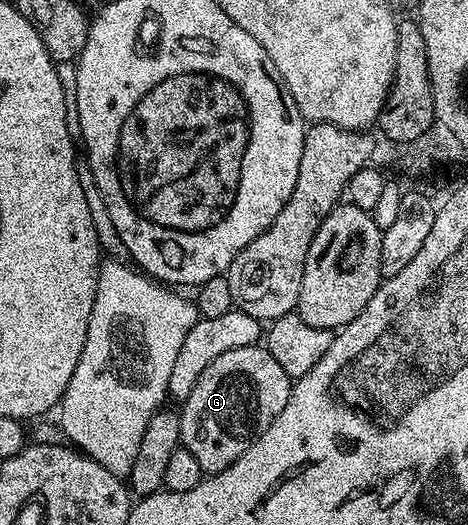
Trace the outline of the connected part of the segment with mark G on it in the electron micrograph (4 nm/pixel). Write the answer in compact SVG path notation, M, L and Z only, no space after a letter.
M260 344L223 351L211 367L199 375L191 395L180 406L181 445L195 455L202 474L222 473L287 407L291 378Z

